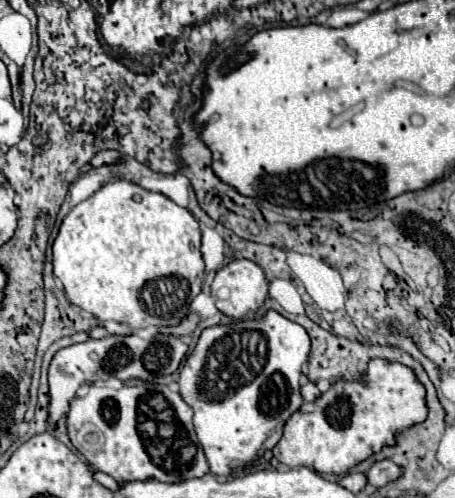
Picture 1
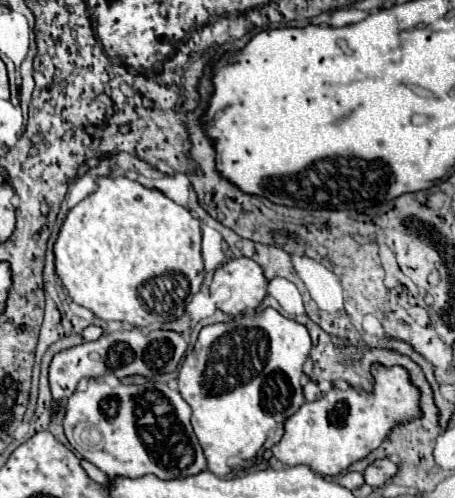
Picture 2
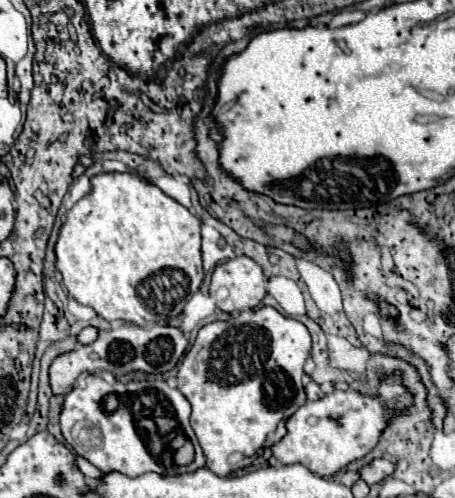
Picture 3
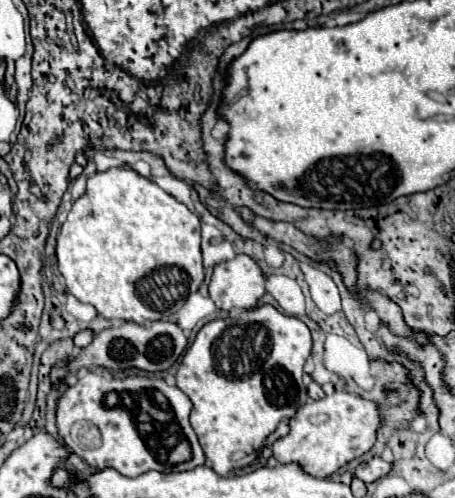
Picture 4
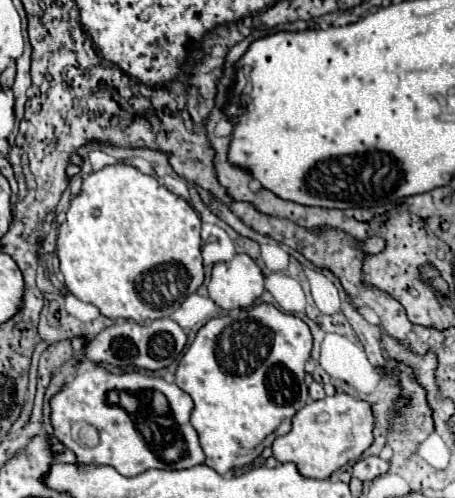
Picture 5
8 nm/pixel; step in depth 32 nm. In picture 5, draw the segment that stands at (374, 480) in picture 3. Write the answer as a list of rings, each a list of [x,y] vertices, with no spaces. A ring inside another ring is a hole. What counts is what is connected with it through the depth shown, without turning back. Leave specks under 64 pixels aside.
[[[370,456],[370,458],[364,458],[360,460],[354,468],[352,468],[352,476],[362,480],[362,482],[370,482],[382,474],[386,474],[390,468],[390,464],[378,456]]]

